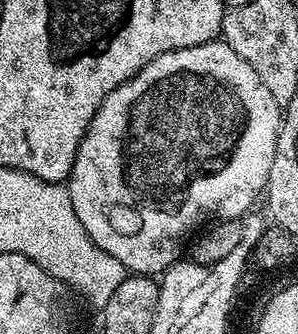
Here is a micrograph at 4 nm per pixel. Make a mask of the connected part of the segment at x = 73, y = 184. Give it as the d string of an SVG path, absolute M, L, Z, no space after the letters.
M212 41L189 49L177 49L164 55L158 55L156 59L149 61L149 65L141 68L132 79L125 81L117 89L113 89L113 93L109 93L105 97L105 101L101 101L85 137L77 149L71 176L65 180L69 201L73 201L73 209L77 212L81 225L85 225L85 233L89 233L92 241L101 249L105 249L105 253L109 253L109 257L117 257L117 261L121 261L121 265L125 265L128 272L152 277L162 276L163 272L180 258L179 239L185 238L184 240L186 240L200 224L212 217L216 220L243 217L243 214L254 205L255 198L258 195L260 198L264 194L269 169L273 165L273 153L277 149L280 122L281 104L273 101L273 93L269 93L265 81L261 81L261 77L257 77L253 65L249 65L249 61L237 57L237 53L233 53L229 44Z

